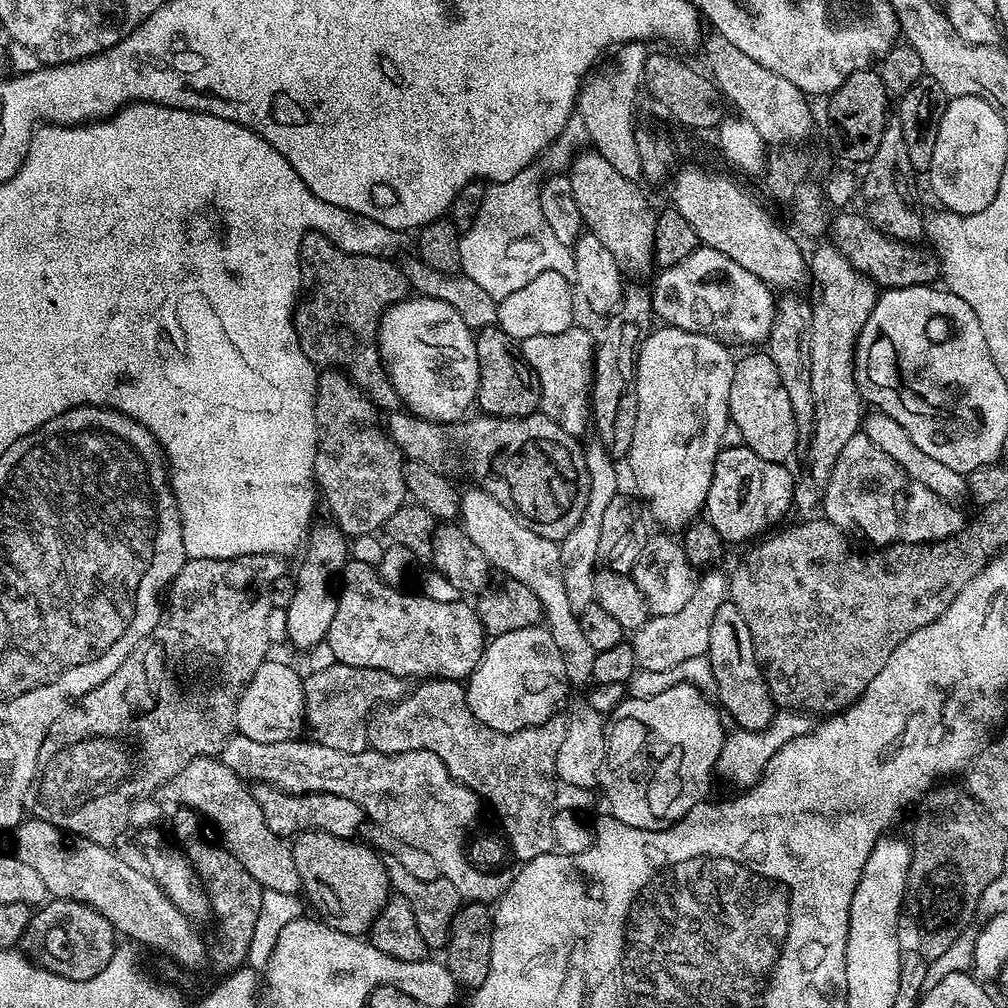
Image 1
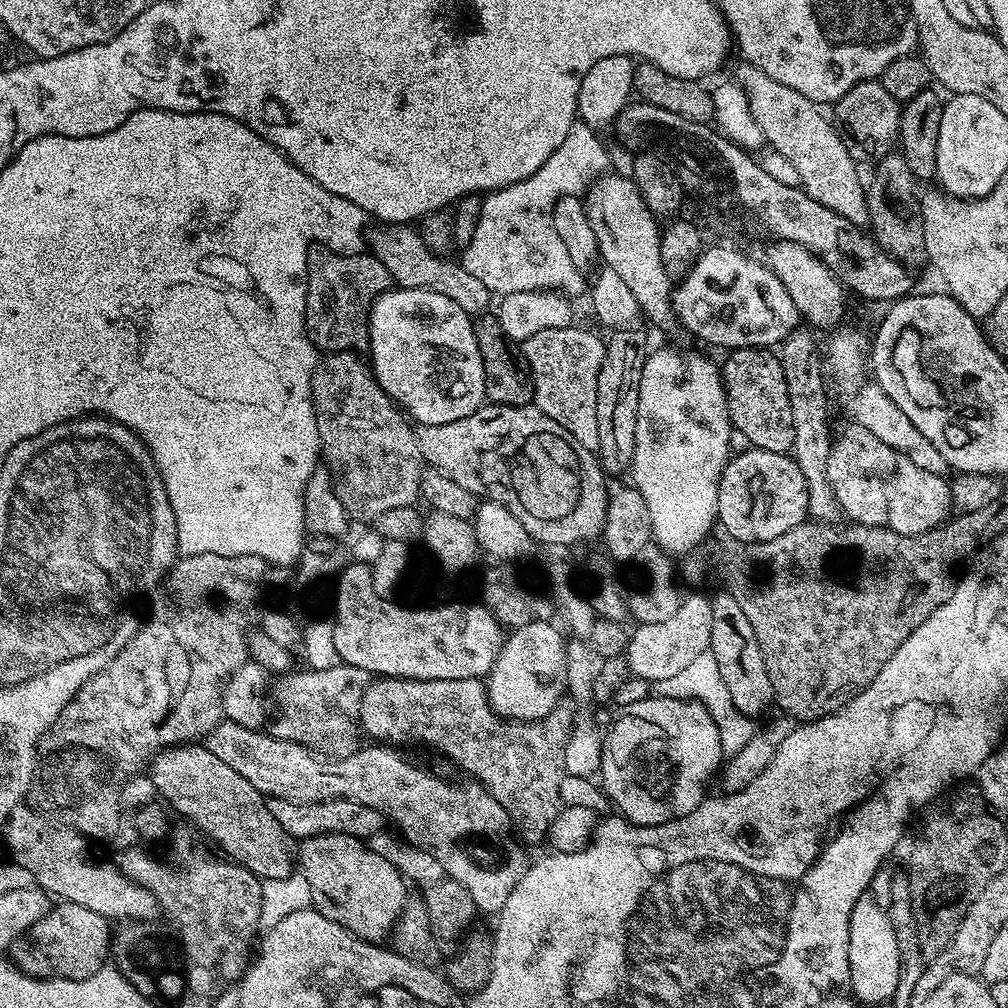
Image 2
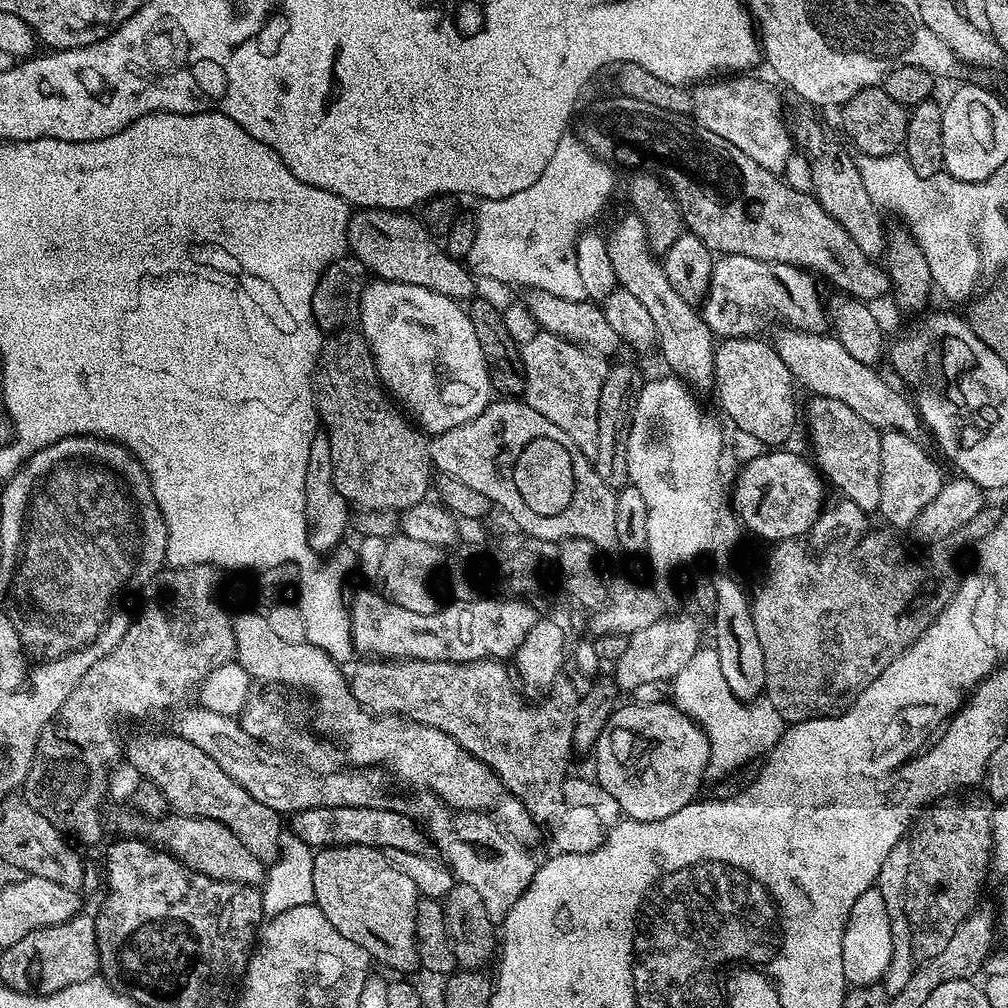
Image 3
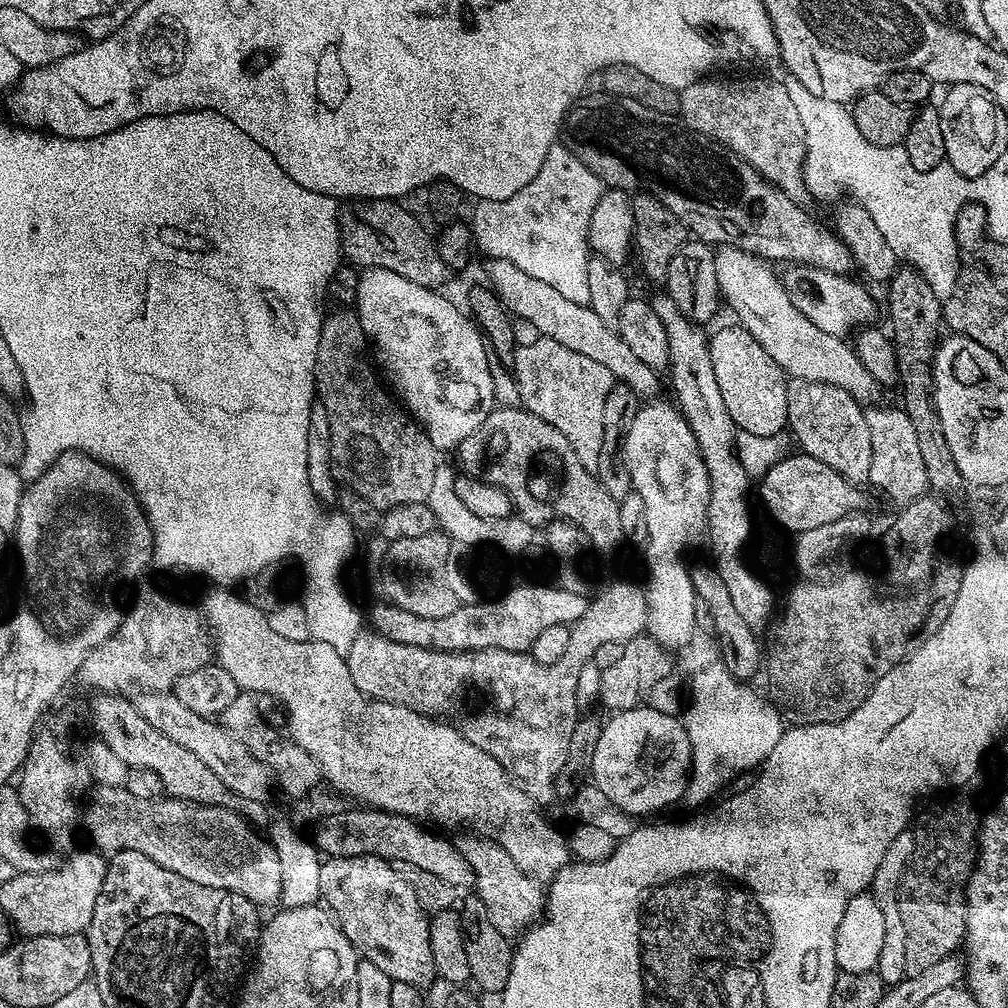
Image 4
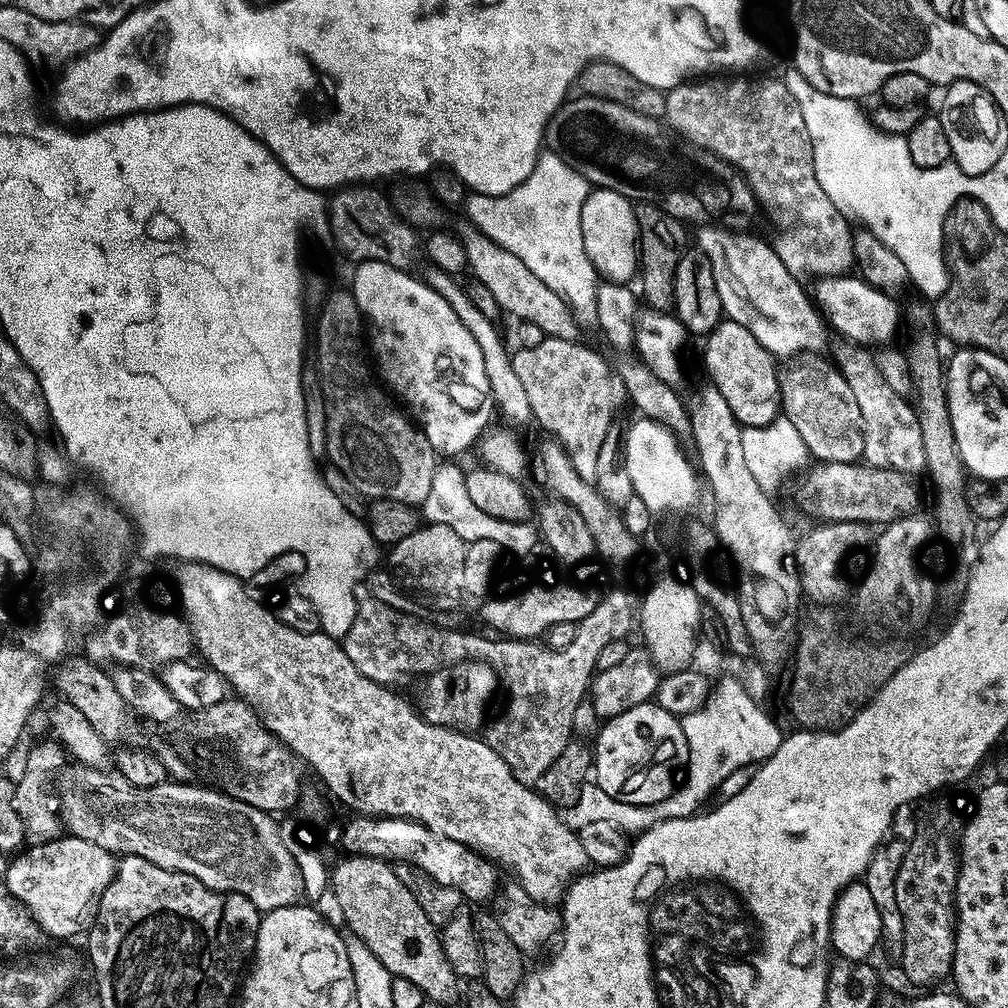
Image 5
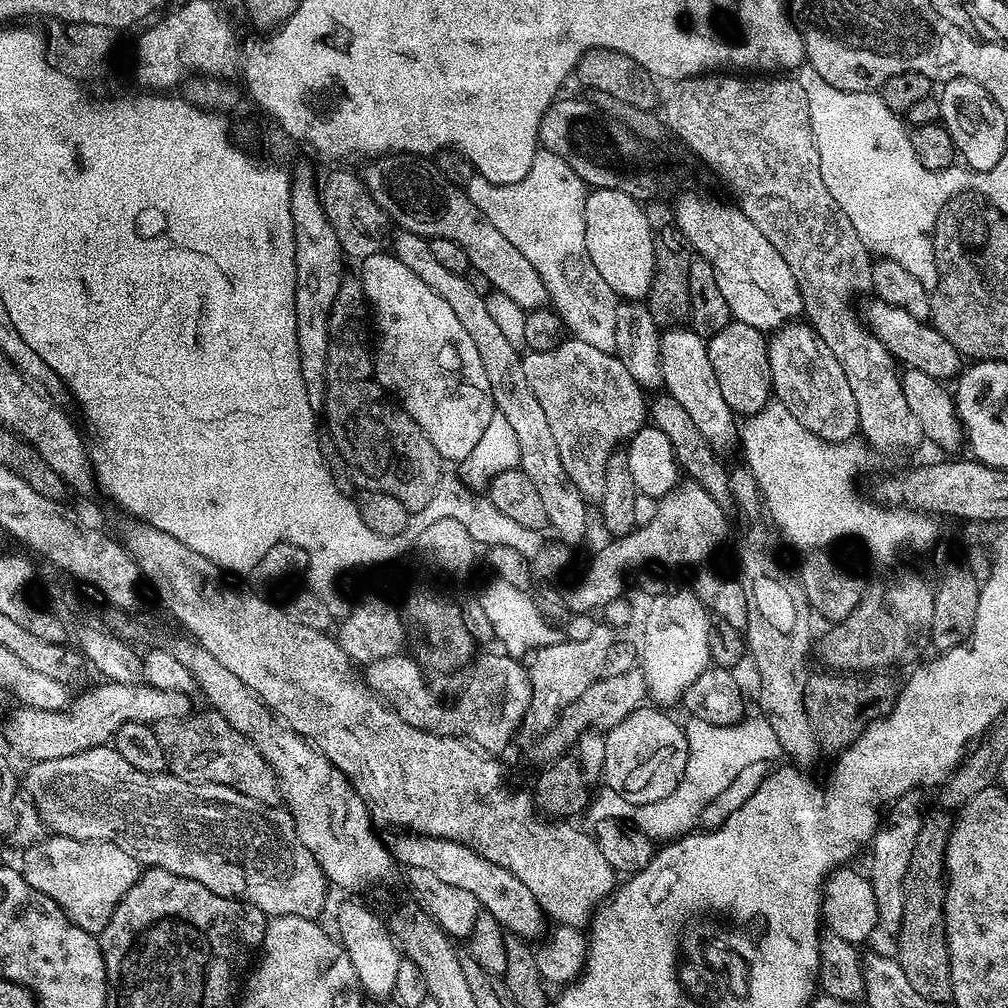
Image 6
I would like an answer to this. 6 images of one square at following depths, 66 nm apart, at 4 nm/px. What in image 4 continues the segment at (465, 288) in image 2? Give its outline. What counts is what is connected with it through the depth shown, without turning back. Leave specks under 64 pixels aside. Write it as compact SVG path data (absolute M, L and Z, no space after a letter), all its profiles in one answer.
M348 198L339 205L339 216L336 223L340 227L338 233L338 248L345 261L353 265L360 264L361 269L385 268L394 270L394 274L409 277L415 284L433 290L443 289L443 284L450 277L450 271L439 257L433 237L428 237L428 232L403 208L403 203L396 200L365 200L363 198Z

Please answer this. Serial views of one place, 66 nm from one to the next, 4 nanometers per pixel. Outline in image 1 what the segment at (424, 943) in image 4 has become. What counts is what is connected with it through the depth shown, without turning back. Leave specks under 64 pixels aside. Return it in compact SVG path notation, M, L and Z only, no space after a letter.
M302 832L291 841L290 847L292 849L292 857L294 858L294 866L298 866L298 878L300 879L300 886L306 900L306 895L308 895L309 902L321 912L317 913L322 917L324 923L329 924L331 928L337 928L340 932L345 932L346 934L360 938L371 929L373 922L376 921L376 915L386 906L390 895L390 885L388 883L388 875L384 869L383 859L378 855L376 849L367 843L359 842L360 844L355 844L356 842L355 839L347 836L335 836L334 834L326 834L325 832Z

